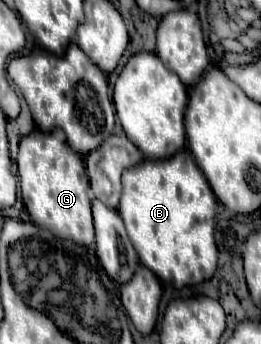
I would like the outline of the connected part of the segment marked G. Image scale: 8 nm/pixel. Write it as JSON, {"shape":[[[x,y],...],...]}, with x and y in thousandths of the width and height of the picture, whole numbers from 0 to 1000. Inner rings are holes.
{"shape":[[[126,378],[88,395],[73,419],[65,494],[80,523],[80,570],[119,640],[180,669],[203,669],[226,692],[280,698],[341,715],[356,703],[356,634],[349,634],[349,564],[326,477],[295,442],[257,419],[241,378]]]}

